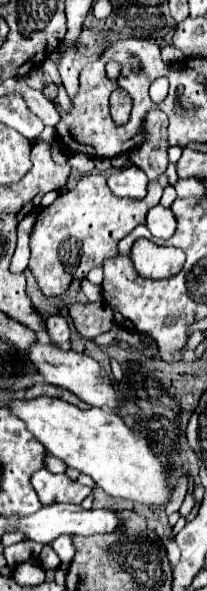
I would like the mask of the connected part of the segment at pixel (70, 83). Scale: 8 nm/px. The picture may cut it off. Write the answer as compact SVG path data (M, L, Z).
M76 48L68 50L68 52L64 54L64 60L60 62L60 68L58 68L58 72L60 72L60 76L62 76L62 82L64 82L64 88L66 88L66 92L68 92L70 98L76 96L76 86L78 86L78 70L76 70L74 64L72 64L74 52L76 52Z

